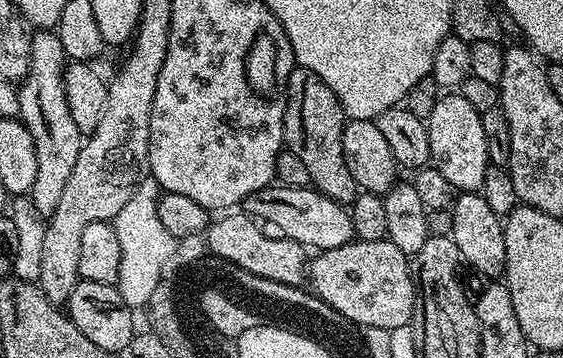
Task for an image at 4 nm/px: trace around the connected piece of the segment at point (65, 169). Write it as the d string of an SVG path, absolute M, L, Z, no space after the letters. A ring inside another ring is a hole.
M37 31L32 34L31 63L25 80L20 82L17 95L19 120L31 131L31 139L35 139L35 159L39 162L31 200L37 212L45 219L55 211L55 203L59 203L59 195L63 195L63 186L71 176L71 167L75 167L75 159L79 159L83 144L83 135L79 127L75 127L75 119L71 119L71 111L67 108L66 64L63 43L59 43L56 32Z

